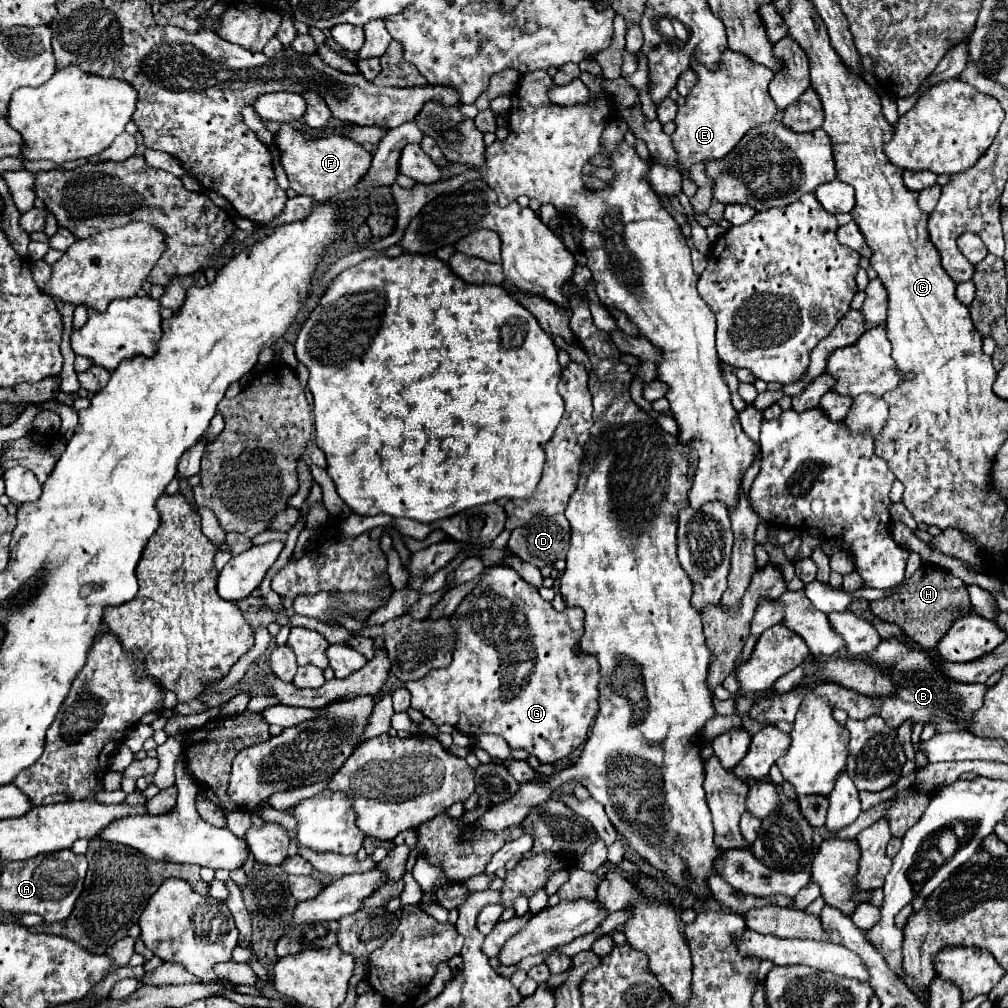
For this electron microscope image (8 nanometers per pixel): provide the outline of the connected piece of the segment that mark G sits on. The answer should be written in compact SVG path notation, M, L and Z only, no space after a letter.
M495 565L451 615L451 625L457 629L453 663L447 669L433 669L419 681L405 683L413 709L421 711L437 727L447 723L469 737L481 733L499 735L511 749L525 749L541 763L557 763L585 743L589 725L597 715L599 663L595 657L581 657L575 651L583 635L583 609L567 607L555 611L513 569Z

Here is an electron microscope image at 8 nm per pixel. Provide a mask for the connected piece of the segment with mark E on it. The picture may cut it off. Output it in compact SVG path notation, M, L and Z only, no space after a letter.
M725 51L719 71L709 71L697 61L693 63L693 71L699 73L699 83L687 95L685 105L679 107L675 117L677 129L671 135L673 147L685 169L699 161L723 159L751 127L771 121L777 113L777 107L767 91L773 77L771 69L749 61L745 55Z

